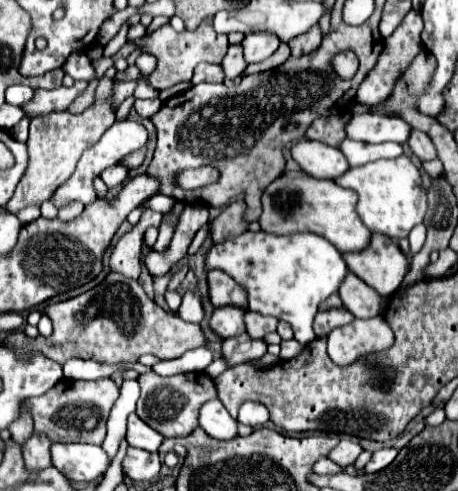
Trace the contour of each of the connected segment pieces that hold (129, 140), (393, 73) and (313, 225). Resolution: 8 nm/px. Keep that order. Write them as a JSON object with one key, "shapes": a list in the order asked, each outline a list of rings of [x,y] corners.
{"shapes":[[[[124,120],[124,122],[112,124],[112,126],[102,134],[102,138],[100,138],[92,148],[88,148],[88,150],[84,152],[82,162],[78,162],[74,174],[72,174],[58,190],[52,192],[50,200],[54,202],[54,206],[56,206],[56,208],[64,208],[64,206],[68,206],[70,202],[76,202],[76,200],[82,202],[84,206],[86,206],[86,204],[92,204],[92,202],[96,200],[94,178],[98,178],[98,176],[102,174],[102,170],[106,170],[106,168],[110,168],[110,166],[114,166],[114,164],[120,164],[126,154],[130,154],[130,152],[142,148],[142,146],[146,144],[146,140],[148,140],[148,132],[146,132],[146,128],[144,128],[142,124],[138,124],[138,122]]],[[[408,12],[406,18],[402,20],[402,24],[394,30],[394,34],[390,38],[386,38],[386,46],[384,46],[384,50],[382,50],[376,66],[370,70],[368,78],[364,80],[364,84],[360,84],[360,90],[356,94],[356,100],[360,104],[366,104],[366,106],[380,104],[380,102],[384,102],[390,96],[396,78],[410,66],[410,62],[414,60],[414,56],[424,48],[422,40],[420,40],[420,32],[422,32],[420,14],[418,12]]],[[[302,170],[284,172],[276,178],[262,194],[262,214],[260,226],[268,234],[296,234],[296,232],[314,232],[328,238],[342,254],[360,252],[368,248],[372,232],[360,222],[356,214],[358,194],[354,190],[336,186],[334,180],[316,180]]]]}

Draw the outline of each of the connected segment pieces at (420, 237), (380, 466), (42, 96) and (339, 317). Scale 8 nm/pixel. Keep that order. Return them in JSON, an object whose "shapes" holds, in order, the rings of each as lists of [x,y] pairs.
{"shapes":[[[[420,224],[416,226],[412,232],[410,232],[410,244],[412,244],[412,256],[416,252],[420,252],[420,248],[424,246],[424,240],[426,240],[426,226]]],[[[388,446],[382,448],[382,450],[378,450],[378,452],[374,452],[372,458],[370,458],[370,462],[366,464],[366,472],[370,474],[370,472],[384,470],[396,458],[396,454],[398,454],[398,450],[396,448],[388,448]]],[[[76,80],[72,88],[60,86],[54,90],[36,90],[34,100],[24,106],[24,112],[28,116],[32,116],[32,114],[48,114],[48,112],[56,112],[56,110],[68,110],[72,100],[78,98],[80,94],[84,94],[86,88],[88,88],[88,82]]],[[[332,308],[326,312],[318,312],[314,318],[314,332],[316,336],[326,336],[330,330],[344,326],[346,322],[352,322],[354,316],[346,308]]]]}

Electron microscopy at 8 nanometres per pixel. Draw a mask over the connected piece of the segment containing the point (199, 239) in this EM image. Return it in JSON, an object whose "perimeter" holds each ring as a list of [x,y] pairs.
{"perimeter":[[[204,224],[198,232],[196,232],[196,236],[194,236],[194,240],[192,240],[192,244],[190,244],[190,248],[188,248],[188,254],[196,254],[198,252],[198,248],[202,246],[202,242],[206,240],[206,236],[208,236],[208,224]]]}

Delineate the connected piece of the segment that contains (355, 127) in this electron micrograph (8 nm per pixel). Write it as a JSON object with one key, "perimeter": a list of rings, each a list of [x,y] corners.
{"perimeter":[[[358,114],[352,116],[348,122],[348,138],[360,140],[368,144],[380,144],[380,142],[398,142],[406,144],[410,138],[412,126],[400,118],[386,118],[380,114]]]}

